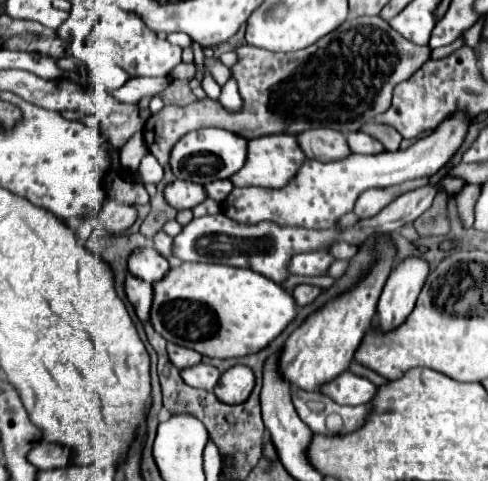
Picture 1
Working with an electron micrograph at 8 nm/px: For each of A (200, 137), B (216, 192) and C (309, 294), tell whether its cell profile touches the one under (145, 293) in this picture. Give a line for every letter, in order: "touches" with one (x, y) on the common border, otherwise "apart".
A: apart
B: apart
C: apart

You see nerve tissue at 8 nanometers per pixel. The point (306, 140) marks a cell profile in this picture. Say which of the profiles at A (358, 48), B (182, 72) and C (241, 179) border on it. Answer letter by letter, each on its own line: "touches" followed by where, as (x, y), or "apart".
A: touches (322, 126)
B: apart
C: touches (301, 148)

